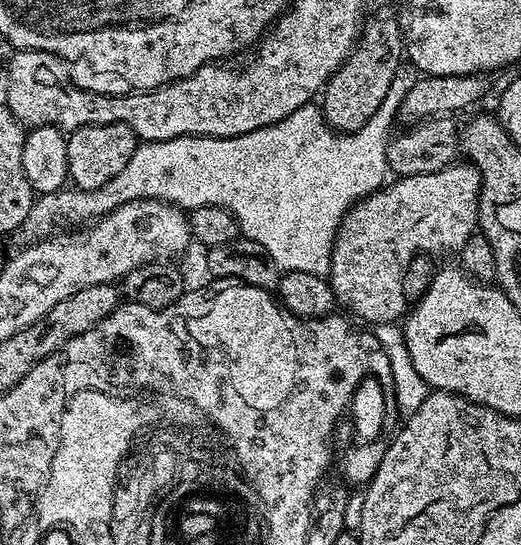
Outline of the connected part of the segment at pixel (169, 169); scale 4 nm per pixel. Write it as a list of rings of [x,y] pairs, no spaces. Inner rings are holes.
[[[402,63],[399,65],[397,67],[396,77],[393,79],[393,83],[390,84],[388,94],[385,95],[385,99],[383,99],[380,107],[376,113],[368,119],[365,125],[361,126],[361,128],[355,132],[336,132],[335,129],[328,125],[326,119],[323,117],[322,108],[320,108],[318,104],[312,103],[297,107],[297,111],[293,111],[293,115],[289,115],[269,127],[261,127],[257,131],[249,131],[245,135],[237,135],[236,137],[174,137],[168,141],[145,141],[136,144],[135,150],[133,151],[133,159],[129,159],[129,163],[125,163],[125,168],[122,169],[116,177],[109,179],[109,183],[105,183],[105,187],[97,187],[96,189],[64,187],[58,189],[55,193],[45,193],[36,196],[33,207],[29,211],[29,215],[23,224],[21,230],[22,236],[31,237],[29,239],[42,238],[44,235],[51,233],[49,231],[54,225],[63,225],[66,221],[85,221],[84,223],[91,223],[98,218],[106,216],[107,213],[111,213],[118,205],[129,203],[131,200],[166,201],[171,205],[179,206],[180,209],[184,211],[190,211],[197,207],[205,207],[206,205],[216,205],[217,207],[225,207],[225,211],[229,211],[233,214],[239,224],[240,234],[242,234],[246,240],[256,241],[258,245],[265,247],[269,259],[273,259],[273,263],[283,273],[305,271],[308,275],[327,277],[331,272],[333,243],[335,242],[335,236],[339,230],[339,224],[343,221],[343,216],[351,210],[356,201],[361,201],[364,197],[369,196],[370,193],[375,193],[378,189],[383,188],[385,182],[388,180],[387,142],[393,133],[391,124],[394,123],[395,116],[397,118],[400,116],[405,95],[409,95],[409,90],[413,87],[413,83],[417,83],[420,76],[419,70],[416,69],[414,65],[410,63]]]

